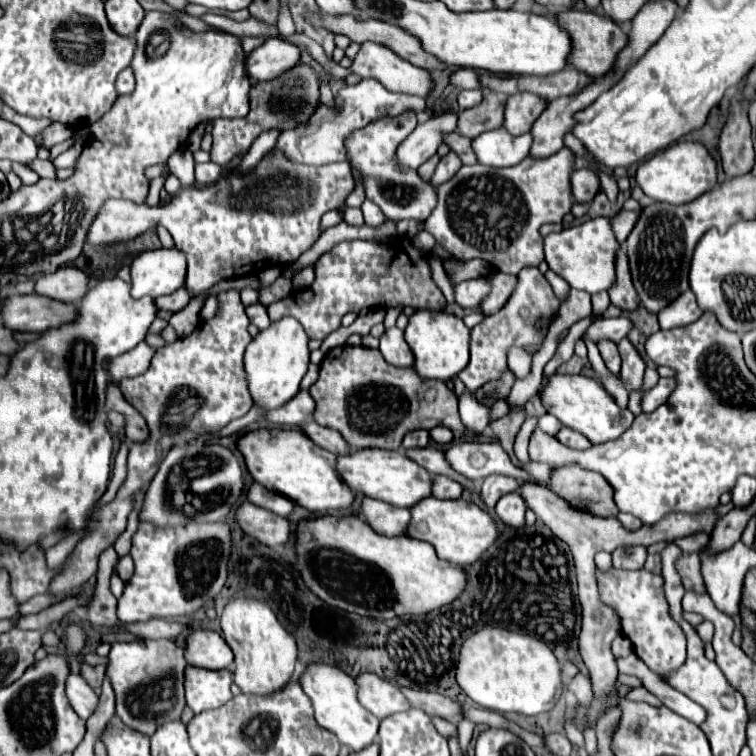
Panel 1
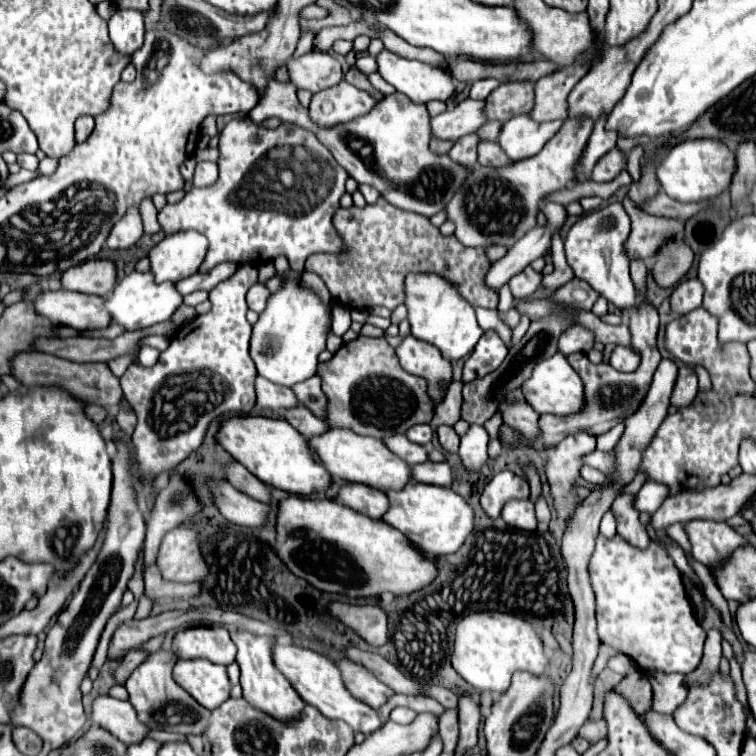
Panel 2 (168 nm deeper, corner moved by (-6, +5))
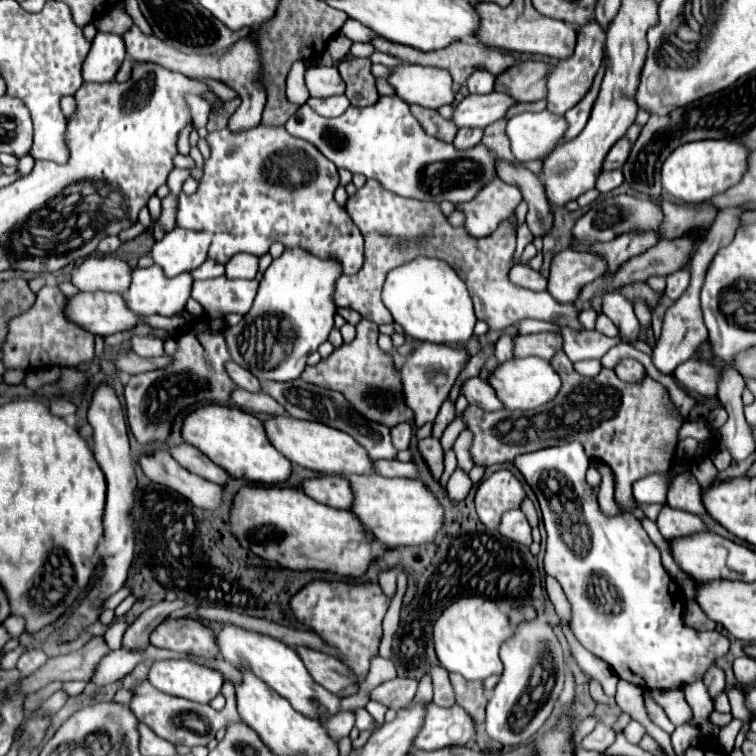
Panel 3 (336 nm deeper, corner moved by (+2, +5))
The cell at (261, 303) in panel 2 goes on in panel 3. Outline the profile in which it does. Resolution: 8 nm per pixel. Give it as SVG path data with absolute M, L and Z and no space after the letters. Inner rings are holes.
M212 278L200 280L192 286L192 298L198 300L204 308L204 316L216 318L230 312L246 314L254 302L258 280L240 280L240 278Z

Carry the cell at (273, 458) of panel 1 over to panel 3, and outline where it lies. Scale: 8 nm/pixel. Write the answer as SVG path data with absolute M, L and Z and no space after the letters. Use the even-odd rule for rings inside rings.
M204 404L196 408L182 422L182 438L234 478L258 484L278 484L290 476L290 460L268 444L262 420L240 408L220 404Z

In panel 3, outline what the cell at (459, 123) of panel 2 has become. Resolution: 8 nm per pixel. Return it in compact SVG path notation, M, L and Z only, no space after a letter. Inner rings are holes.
M490 92L484 96L470 94L458 104L454 122L458 128L486 128L488 124L504 118L512 106L516 106L516 100L504 92Z

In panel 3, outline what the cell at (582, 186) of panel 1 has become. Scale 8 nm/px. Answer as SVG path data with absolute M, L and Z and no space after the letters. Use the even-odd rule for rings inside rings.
M622 138L620 142L616 142L612 146L612 150L608 152L606 160L604 160L604 170L614 170L614 168L622 168L628 154L630 154L630 148L632 148L632 142L628 138Z

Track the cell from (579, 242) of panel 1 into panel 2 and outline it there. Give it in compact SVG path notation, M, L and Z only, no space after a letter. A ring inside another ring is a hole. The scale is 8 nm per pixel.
M608 204L606 208L600 208L600 210L580 216L580 220L568 230L566 240L564 240L566 260L568 260L568 266L574 270L574 276L588 282L600 296L604 296L616 308L630 308L632 304L636 304L636 290L634 290L634 282L632 282L630 270L628 270L628 254L624 250L628 234L630 234L630 218L628 218L624 206Z

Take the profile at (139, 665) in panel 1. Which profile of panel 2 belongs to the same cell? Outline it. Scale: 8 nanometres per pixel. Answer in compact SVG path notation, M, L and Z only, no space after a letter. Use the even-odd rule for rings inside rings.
M160 648L144 658L140 666L134 668L130 678L126 680L126 690L130 694L130 704L134 706L138 720L152 730L166 730L178 734L202 734L208 726L210 712L202 708L184 688L176 684L172 678L172 668L178 662L178 654L174 650Z

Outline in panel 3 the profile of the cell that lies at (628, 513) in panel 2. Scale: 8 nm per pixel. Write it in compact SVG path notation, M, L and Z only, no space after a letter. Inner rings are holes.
M558 350L556 356L552 356L550 364L558 372L558 376L562 380L562 388L560 388L556 400L542 404L540 408L534 408L532 412L512 412L512 410L502 410L502 408L488 412L488 410L482 410L480 406L474 406L474 404L466 406L462 416L464 416L468 430L474 436L472 446L470 446L472 462L476 466L486 468L492 464L512 462L518 454L526 454L526 452L534 452L534 450L542 450L542 448L550 448L550 446L560 446L566 442L580 442L584 446L584 452L588 458L594 458L594 460L608 464L612 468L612 472L616 474L616 500L622 506L634 508L632 482L638 478L646 478L650 474L668 472L672 468L674 450L678 444L678 430L680 430L684 420L682 420L678 408L674 406L674 402L670 400L668 390L662 384L654 382L650 376L646 376L644 382L636 382L636 384L620 382L618 376L606 368L594 378L580 376L574 370L568 356L564 354L564 350Z

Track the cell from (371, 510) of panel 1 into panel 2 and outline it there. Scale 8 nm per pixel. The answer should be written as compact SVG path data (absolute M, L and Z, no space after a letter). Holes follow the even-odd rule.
M346 484L338 496L346 506L360 514L368 514L374 520L382 520L382 516L390 510L390 500L384 492L376 488L368 488L364 484Z

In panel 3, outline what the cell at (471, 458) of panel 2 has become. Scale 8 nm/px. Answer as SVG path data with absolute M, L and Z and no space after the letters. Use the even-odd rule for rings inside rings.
M456 470L456 472L452 474L448 486L446 486L446 490L448 490L448 500L450 500L452 504L464 502L464 498L466 498L468 492L470 492L470 488L472 488L472 482L470 482L468 474L462 472L462 470Z

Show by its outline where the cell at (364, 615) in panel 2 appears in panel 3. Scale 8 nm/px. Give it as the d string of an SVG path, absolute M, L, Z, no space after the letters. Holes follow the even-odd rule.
M312 580L302 590L298 590L290 600L290 610L296 616L298 622L308 626L314 634L318 634L328 646L336 648L340 654L340 662L362 682L368 674L370 660L378 656L378 644L382 640L382 620L390 606L390 598L382 592L378 582L366 582L366 584L354 584L354 582L342 582L342 580Z

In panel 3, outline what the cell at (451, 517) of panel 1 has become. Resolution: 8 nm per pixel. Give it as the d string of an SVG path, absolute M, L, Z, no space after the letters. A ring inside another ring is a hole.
M352 474L350 476L350 488L354 494L352 500L352 514L360 520L362 528L370 532L380 544L384 546L414 546L422 542L434 540L436 532L442 528L442 506L430 494L430 490L414 478L384 478L380 474Z

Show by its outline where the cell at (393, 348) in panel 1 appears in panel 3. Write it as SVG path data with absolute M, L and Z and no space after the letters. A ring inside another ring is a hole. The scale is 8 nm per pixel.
M420 342L418 348L408 356L400 376L404 386L404 398L408 408L414 412L414 424L416 428L434 422L442 402L448 398L448 392L452 390L456 376L464 370L464 366L470 362L470 352L466 344L432 344L432 342Z

